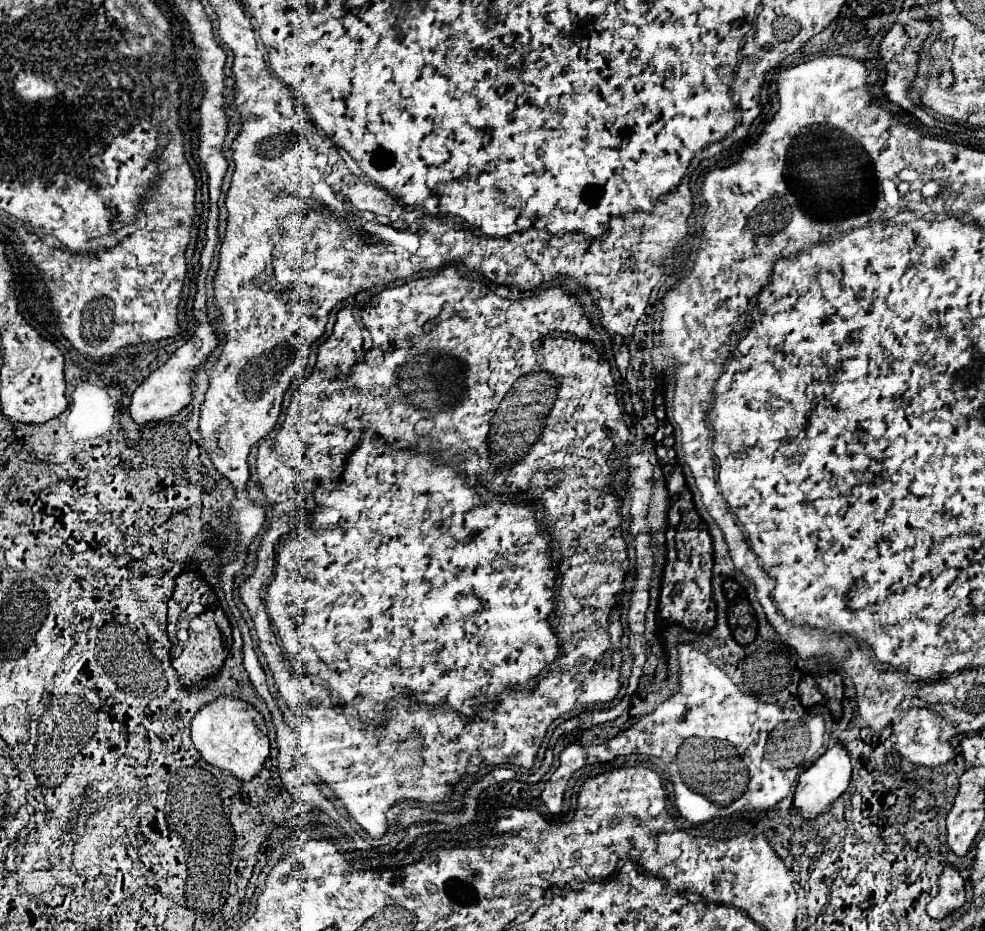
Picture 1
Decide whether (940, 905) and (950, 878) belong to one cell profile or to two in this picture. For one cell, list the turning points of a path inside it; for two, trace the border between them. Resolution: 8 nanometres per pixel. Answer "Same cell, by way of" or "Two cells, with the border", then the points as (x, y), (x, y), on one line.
Same cell, by way of (945, 892)

